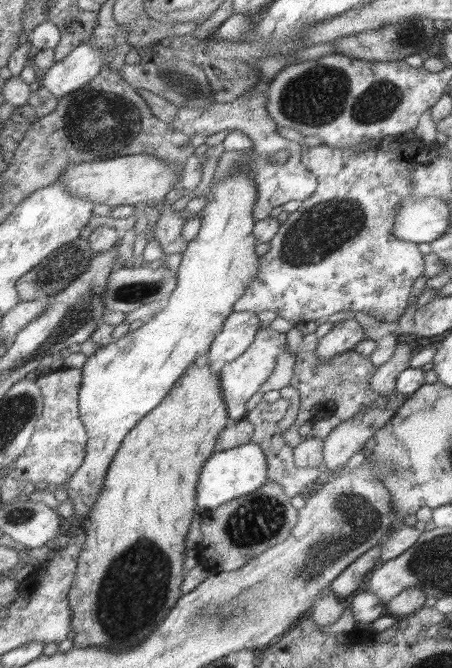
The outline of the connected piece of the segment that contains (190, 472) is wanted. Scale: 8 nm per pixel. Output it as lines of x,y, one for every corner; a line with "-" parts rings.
193,362
183,371
183,375
177,378
173,387
165,395
165,398
141,420
138,420
135,426
122,439
105,472
103,486
101,486
101,490
99,490
99,494
97,494
97,498
95,498
95,502
93,502
93,506
91,506
91,510
87,514
86,525
84,525
85,540
78,554
74,578
70,582
67,598
72,614
70,631
66,637
71,638
73,647
86,648
87,646
97,646
98,648
107,648
110,652
122,652
131,646
140,644
165,619
168,611
176,604
180,593
179,586
183,581
183,559
185,559
186,553
185,536
191,518
197,512
195,511
195,487
197,487
197,479
199,479
199,469
201,469
205,459
214,451
216,436
223,430
227,421
227,407
225,407
221,391
217,369
209,365
209,363
199,366
199,364

